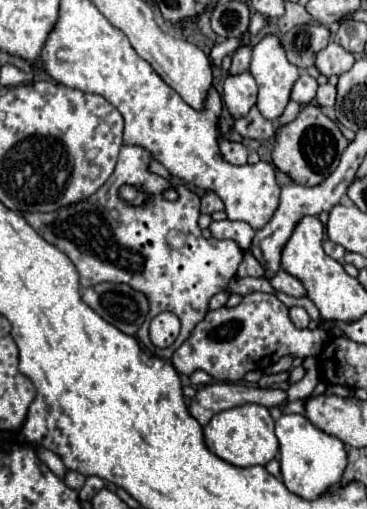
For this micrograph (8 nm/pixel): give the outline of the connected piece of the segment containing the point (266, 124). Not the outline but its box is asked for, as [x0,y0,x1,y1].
[234,106,274,142]

